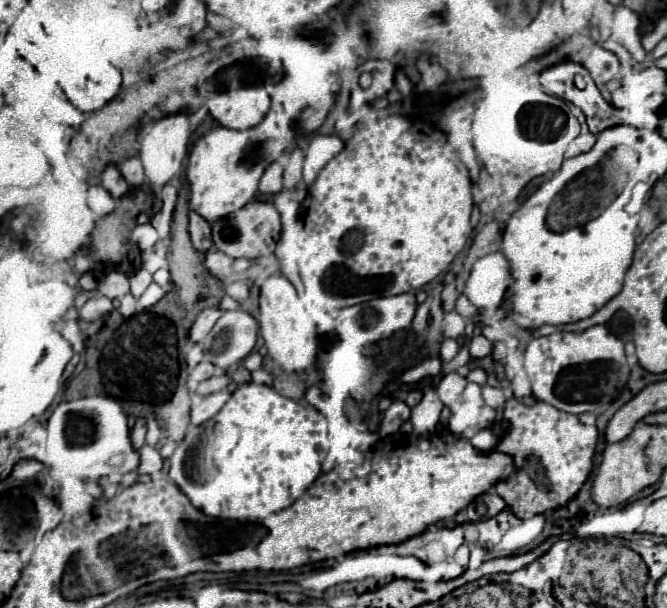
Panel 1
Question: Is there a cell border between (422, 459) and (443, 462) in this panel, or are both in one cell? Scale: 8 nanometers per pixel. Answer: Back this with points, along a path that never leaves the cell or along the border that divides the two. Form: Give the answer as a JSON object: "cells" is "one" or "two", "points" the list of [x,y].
{"cells":"one","points":[[432,463]]}

